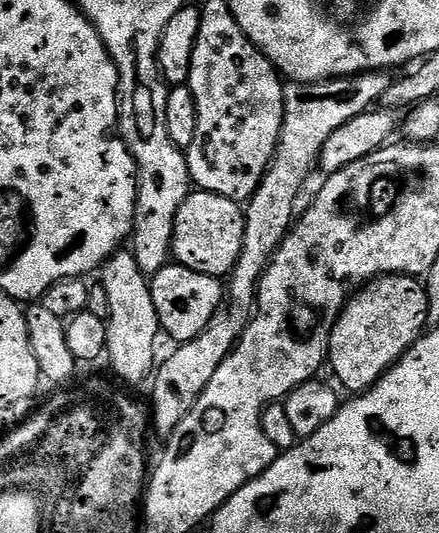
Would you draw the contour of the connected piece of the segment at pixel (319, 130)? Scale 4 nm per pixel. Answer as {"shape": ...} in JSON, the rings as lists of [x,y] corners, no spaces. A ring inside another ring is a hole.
{"shape":[[[364,72],[338,78],[329,78],[325,82],[292,82],[283,87],[283,127],[279,133],[279,143],[273,160],[267,165],[265,176],[252,198],[245,203],[245,236],[241,256],[230,272],[225,290],[235,303],[224,304],[209,320],[205,332],[193,340],[176,345],[175,351],[167,359],[158,363],[150,379],[151,402],[149,401],[149,418],[153,430],[162,436],[169,436],[181,424],[195,399],[205,392],[205,384],[213,380],[213,372],[225,361],[239,340],[243,329],[247,327],[249,317],[248,304],[254,303],[255,292],[263,271],[271,263],[275,251],[287,237],[296,214],[293,202],[304,191],[303,181],[307,173],[316,167],[319,152],[325,140],[341,128],[350,118],[368,113],[382,99],[385,88],[393,78],[387,72]]]}

